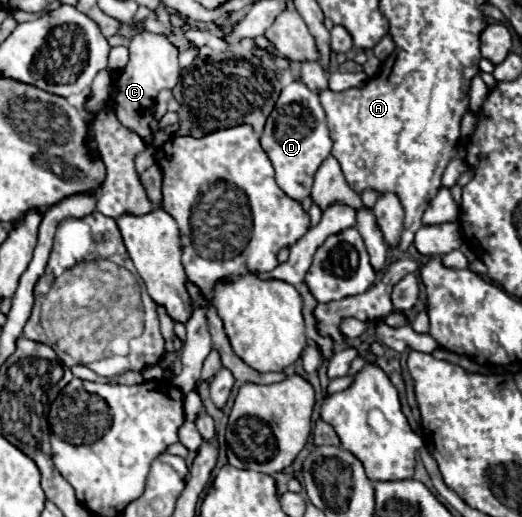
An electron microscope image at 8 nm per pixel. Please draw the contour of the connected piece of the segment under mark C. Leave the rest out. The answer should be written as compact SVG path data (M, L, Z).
M142 31L138 35L132 37L130 41L130 59L128 65L120 71L116 71L116 77L112 79L112 99L108 101L108 107L116 113L118 121L134 131L146 145L152 143L154 133L158 129L164 129L172 123L178 121L176 113L164 113L160 119L156 119L154 115L154 103L156 103L156 95L162 89L170 89L176 87L178 79L180 79L180 67L178 67L178 49L162 35L150 33L150 31Z

